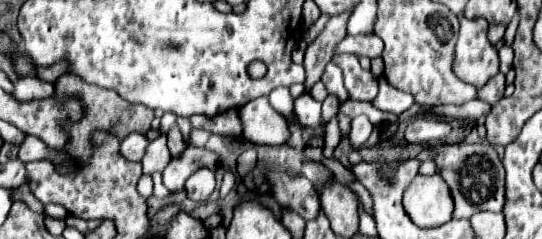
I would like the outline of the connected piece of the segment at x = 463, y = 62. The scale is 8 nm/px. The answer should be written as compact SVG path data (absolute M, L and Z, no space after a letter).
M463 17L453 53L453 73L477 89L499 73L499 55L487 39L487 27L489 23L481 17Z

